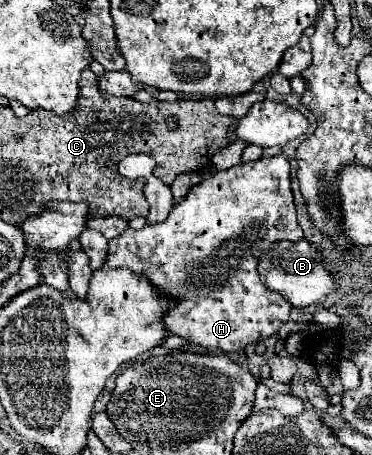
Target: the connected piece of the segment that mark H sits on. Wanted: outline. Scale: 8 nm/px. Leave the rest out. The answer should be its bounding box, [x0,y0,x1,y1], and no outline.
[104,154,304,352]

